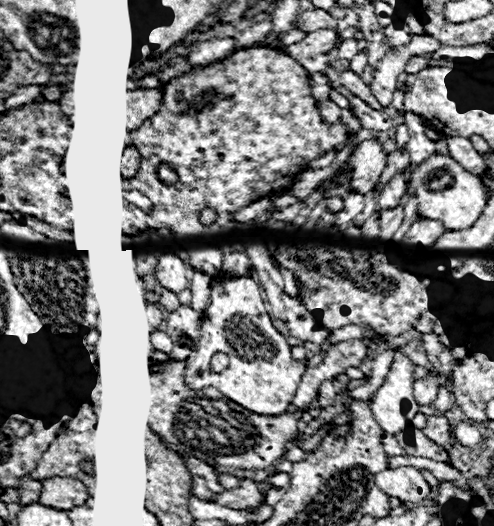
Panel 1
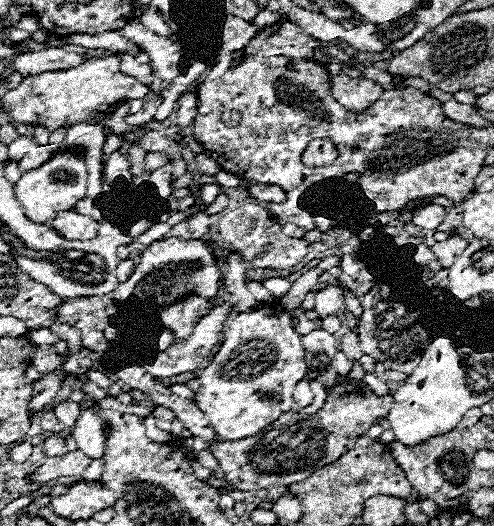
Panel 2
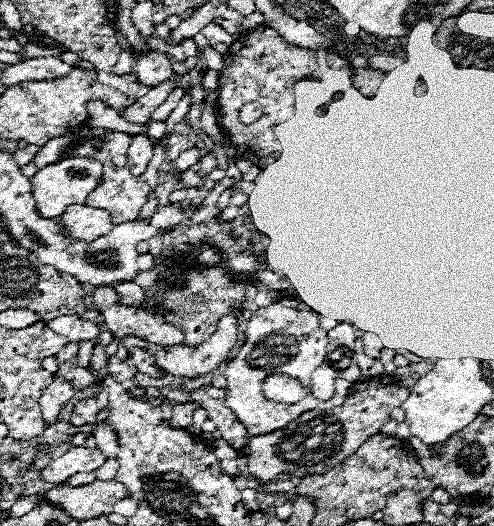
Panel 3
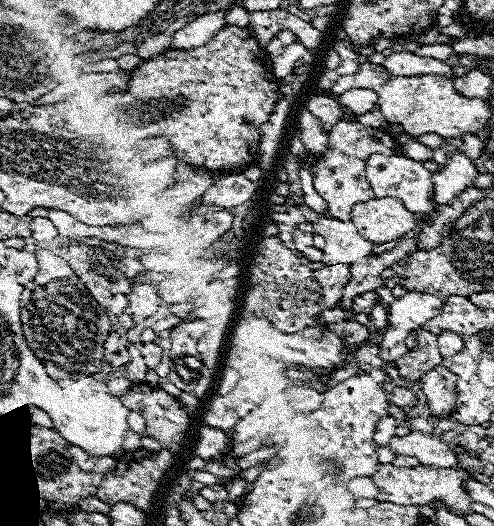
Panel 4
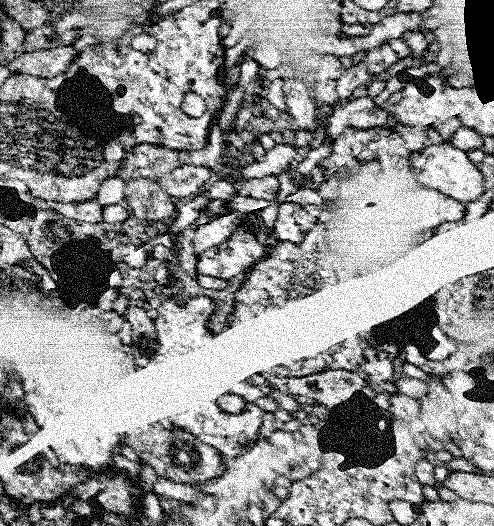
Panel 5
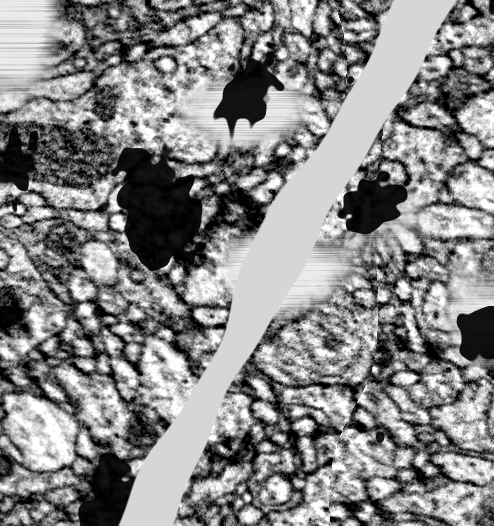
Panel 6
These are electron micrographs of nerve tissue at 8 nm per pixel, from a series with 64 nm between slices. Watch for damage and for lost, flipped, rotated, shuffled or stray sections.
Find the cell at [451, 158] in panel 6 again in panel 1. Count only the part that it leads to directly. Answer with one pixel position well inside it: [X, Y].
[390, 222]

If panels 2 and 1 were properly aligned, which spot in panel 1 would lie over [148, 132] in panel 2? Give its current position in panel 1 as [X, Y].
[367, 140]

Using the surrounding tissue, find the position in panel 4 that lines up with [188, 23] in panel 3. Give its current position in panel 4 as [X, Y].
[310, 30]

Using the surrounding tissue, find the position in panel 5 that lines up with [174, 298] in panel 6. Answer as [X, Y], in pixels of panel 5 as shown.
[188, 270]

